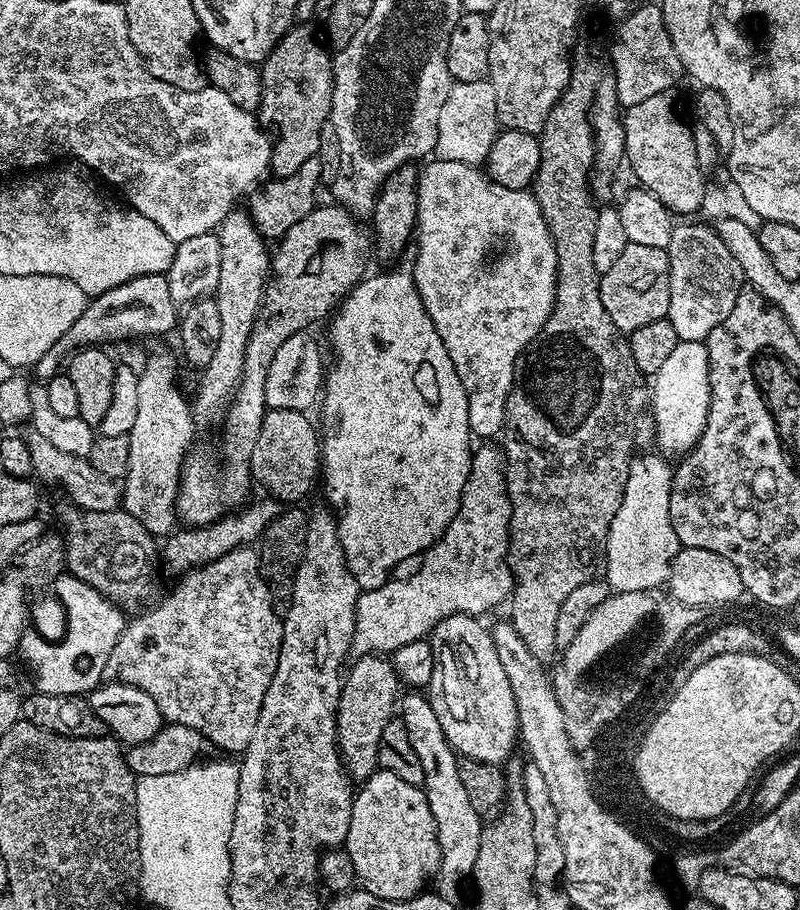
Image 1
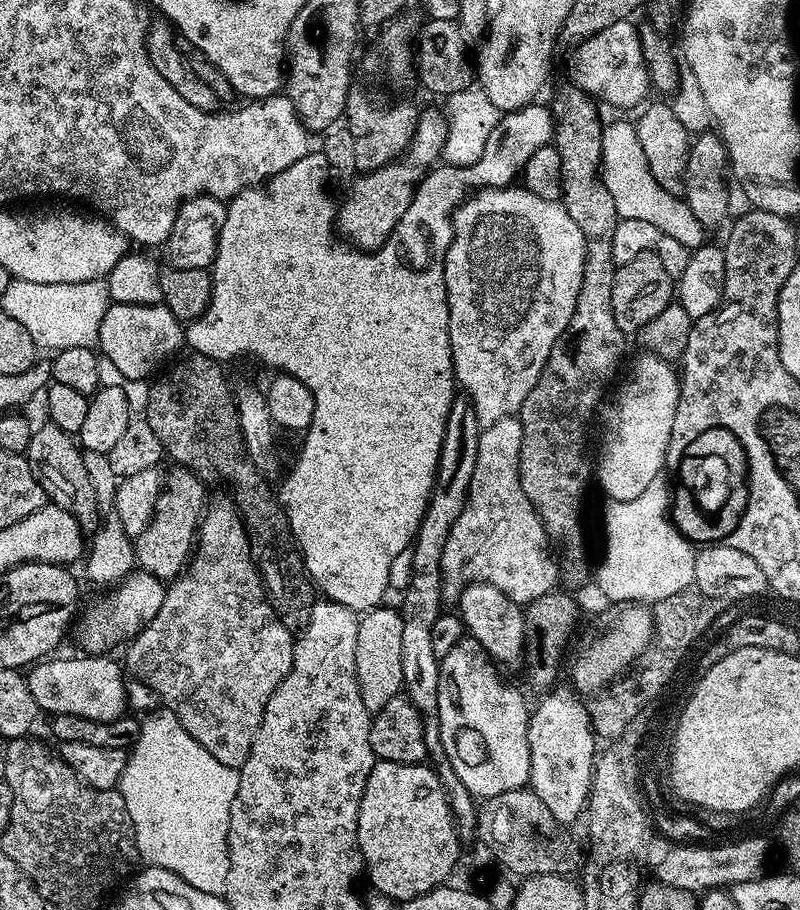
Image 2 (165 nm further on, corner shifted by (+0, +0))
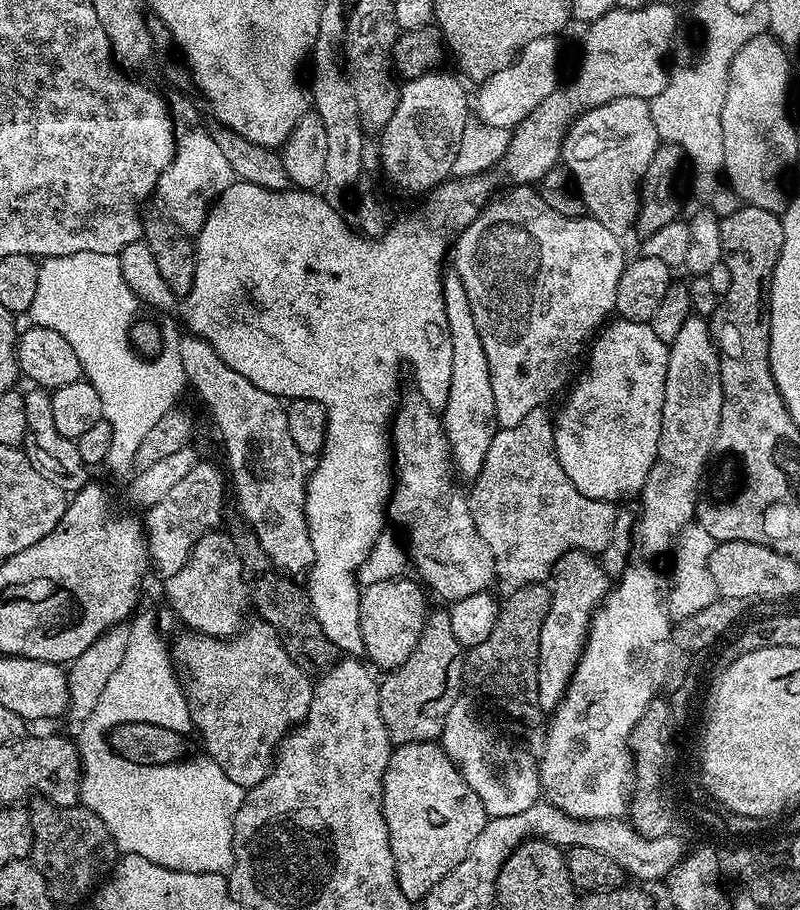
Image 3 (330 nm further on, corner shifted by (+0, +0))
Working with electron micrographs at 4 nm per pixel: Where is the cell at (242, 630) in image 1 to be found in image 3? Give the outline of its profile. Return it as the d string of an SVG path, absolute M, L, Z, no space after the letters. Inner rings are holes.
M259 618L245 623L235 636L221 638L206 636L195 630L189 636L180 636L176 645L171 645L170 656L174 661L175 671L182 681L184 694L188 700L192 727L204 743L203 751L209 760L214 761L230 778L230 782L238 782L242 789L253 788L268 776L276 758L276 749L280 741L306 718L312 701L314 680L304 672L286 654L282 642L275 630Z

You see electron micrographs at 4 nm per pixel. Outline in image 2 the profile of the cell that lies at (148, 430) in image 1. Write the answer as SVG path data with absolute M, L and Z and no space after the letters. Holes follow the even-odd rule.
M173 467L167 473L166 487L156 503L156 513L148 523L148 529L135 537L136 562L143 571L163 582L171 582L188 566L200 526L200 517L206 507L204 481L188 468Z

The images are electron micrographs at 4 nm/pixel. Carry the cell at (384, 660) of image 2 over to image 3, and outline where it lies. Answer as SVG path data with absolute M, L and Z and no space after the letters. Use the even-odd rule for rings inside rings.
M408 579L374 582L360 593L363 655L373 669L391 670L402 666L402 662L406 662L406 658L414 654L414 646L418 646L420 641L424 619L428 616L430 606L424 602L425 589L415 579Z

